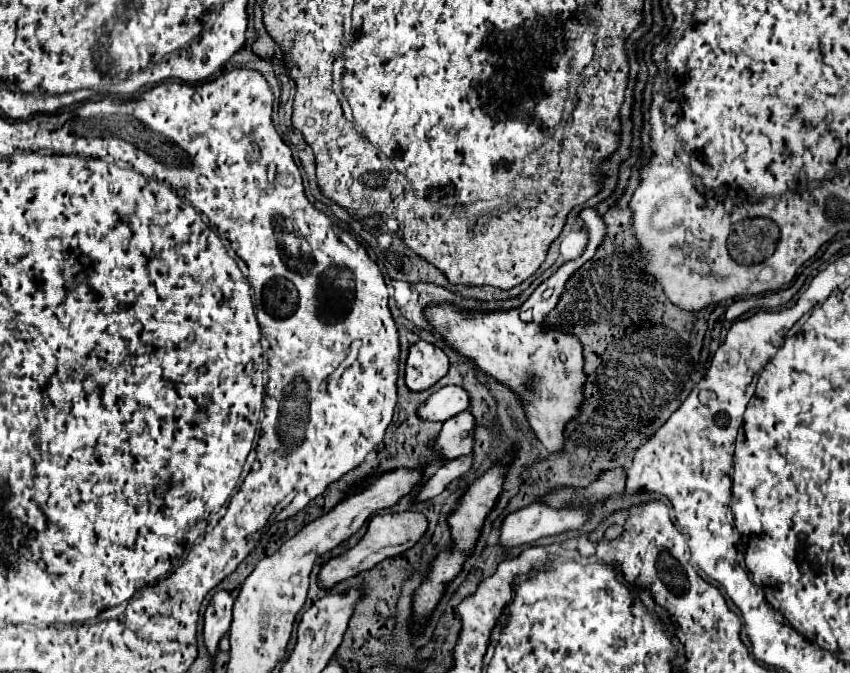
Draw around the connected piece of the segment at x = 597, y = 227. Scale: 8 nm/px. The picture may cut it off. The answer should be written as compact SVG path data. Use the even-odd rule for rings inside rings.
M584 209L580 213L580 219L584 221L590 237L586 251L578 259L564 263L520 307L520 309L530 309L534 313L534 323L520 321L520 309L498 311L498 313L458 313L458 309L448 303L426 307L428 321L434 325L434 329L444 337L444 341L452 349L456 349L458 353L474 361L490 377L502 381L504 385L510 385L514 393L526 399L524 407L526 407L530 427L550 453L560 453L564 449L564 429L568 421L578 415L578 405L582 405L582 385L586 381L586 375L582 373L584 361L582 361L580 339L570 333L546 331L542 329L542 323L546 319L546 313L550 313L550 309L558 305L558 295L562 295L568 277L576 269L580 269L590 257L594 257L598 245L602 243L602 237L606 237L606 223L602 221L596 209ZM528 379L532 381L532 389L526 387Z

